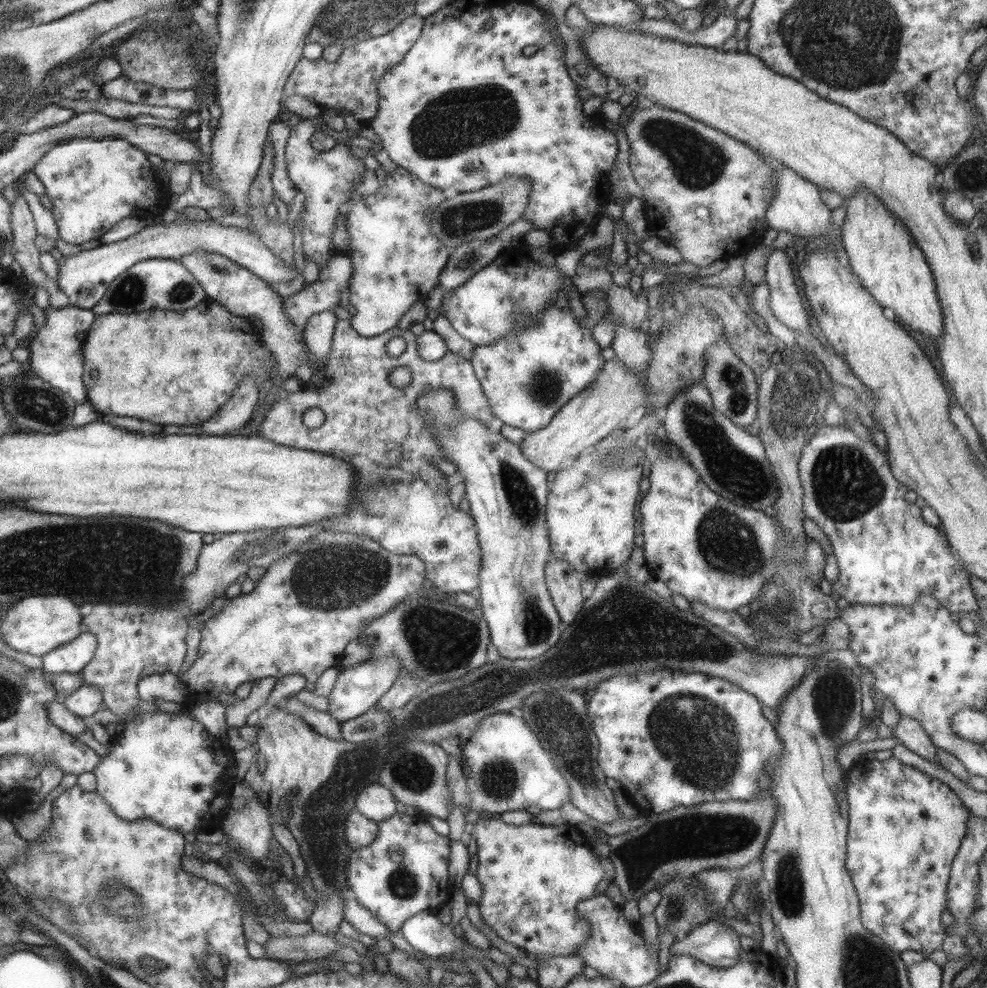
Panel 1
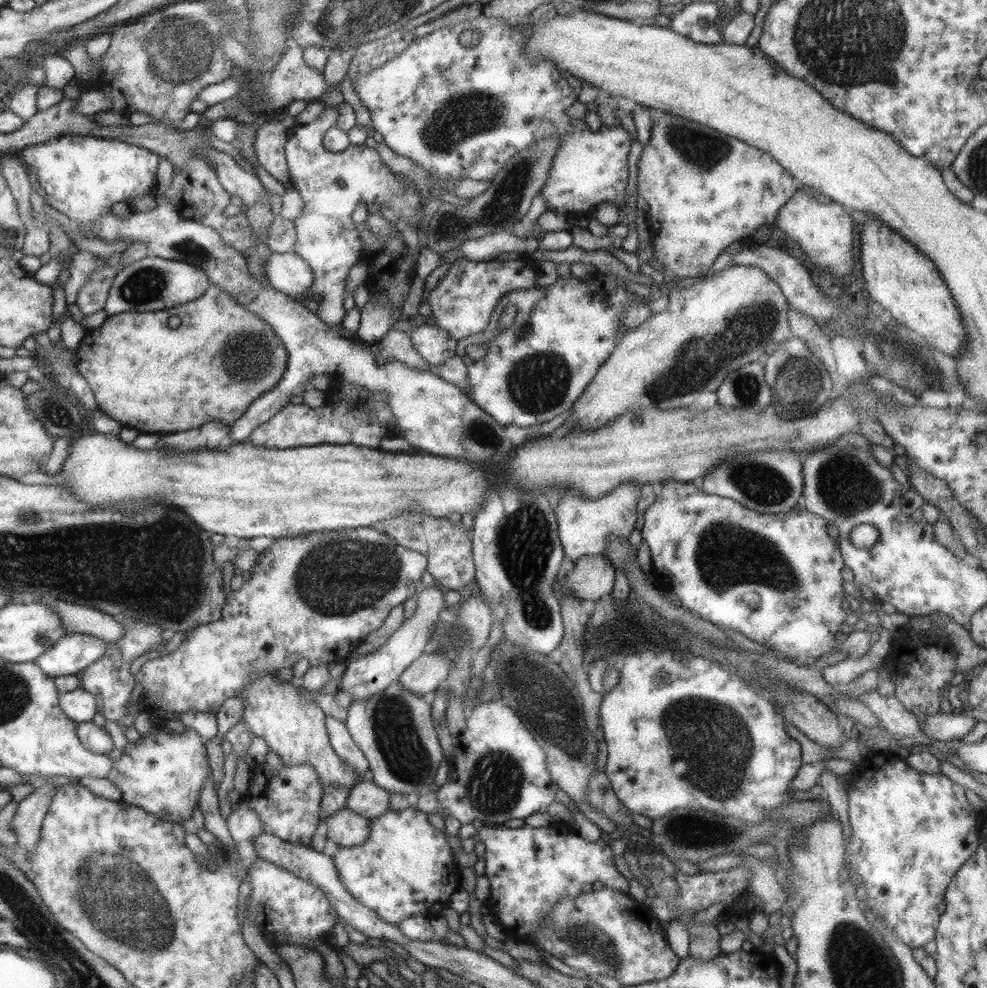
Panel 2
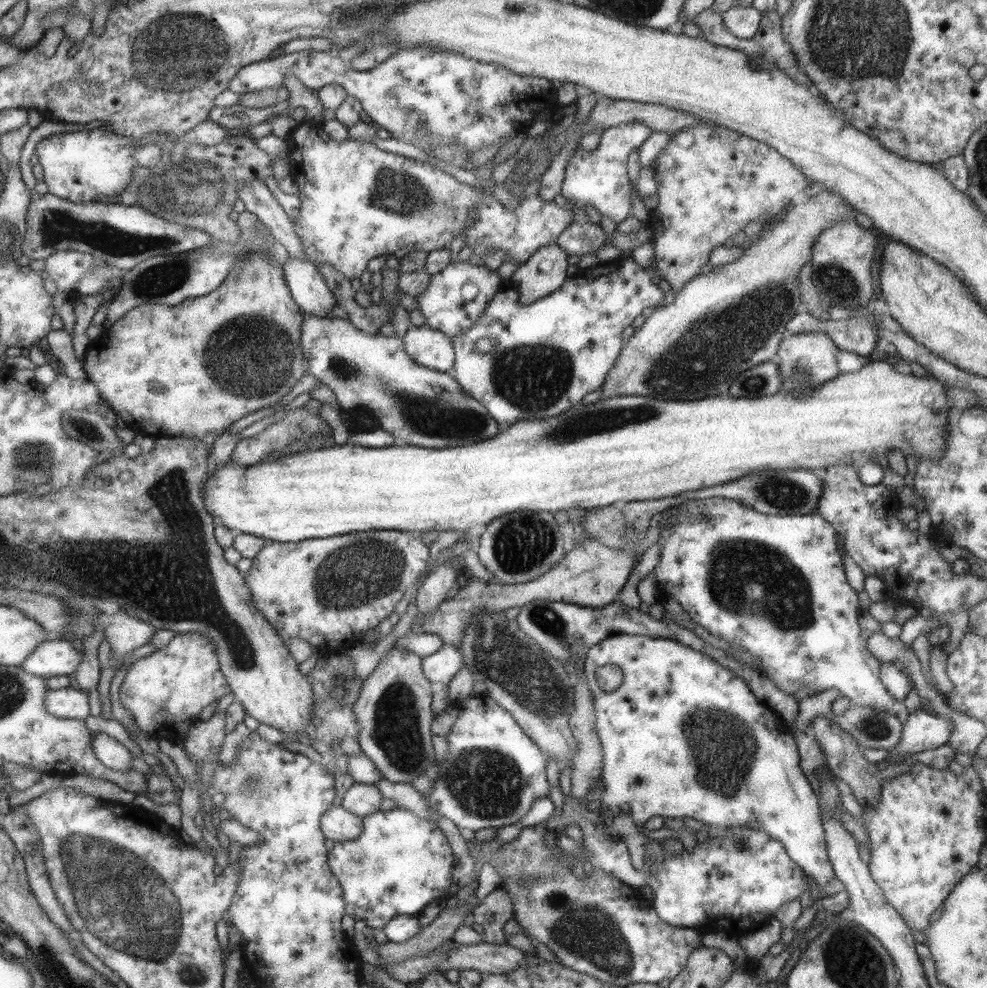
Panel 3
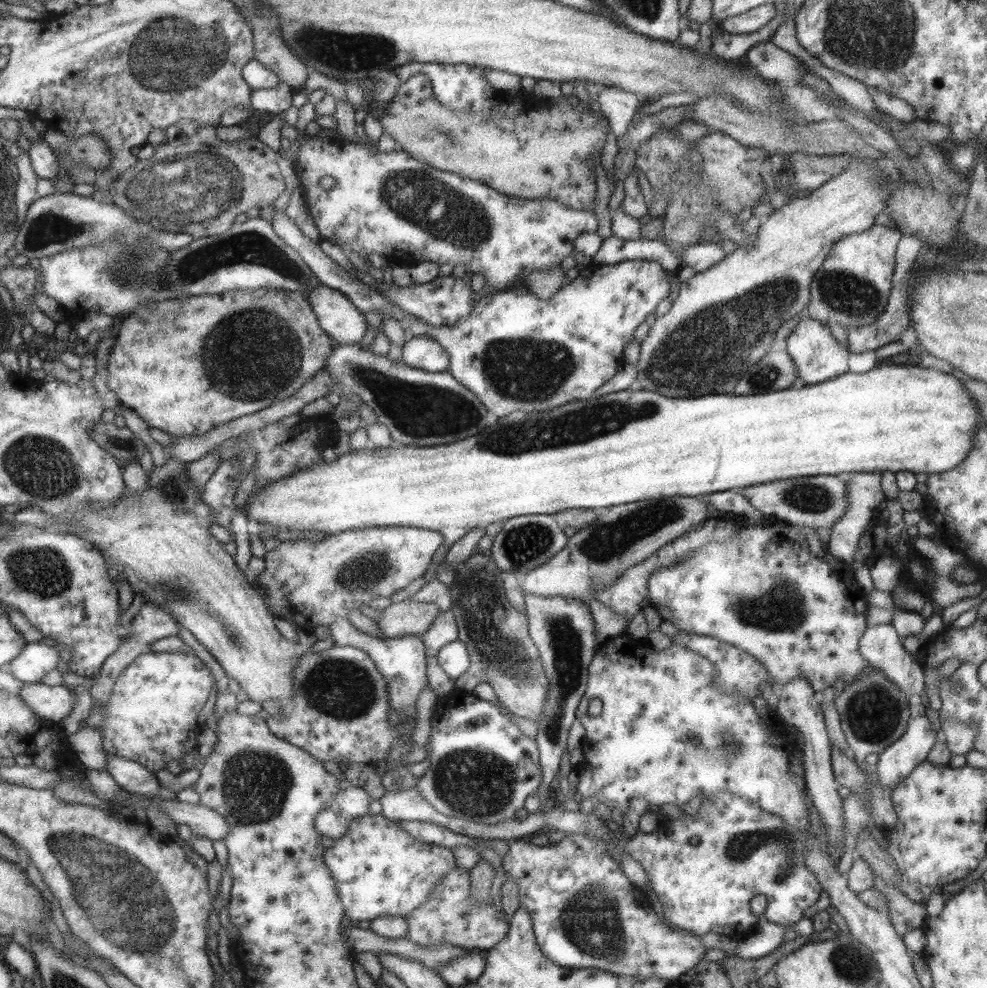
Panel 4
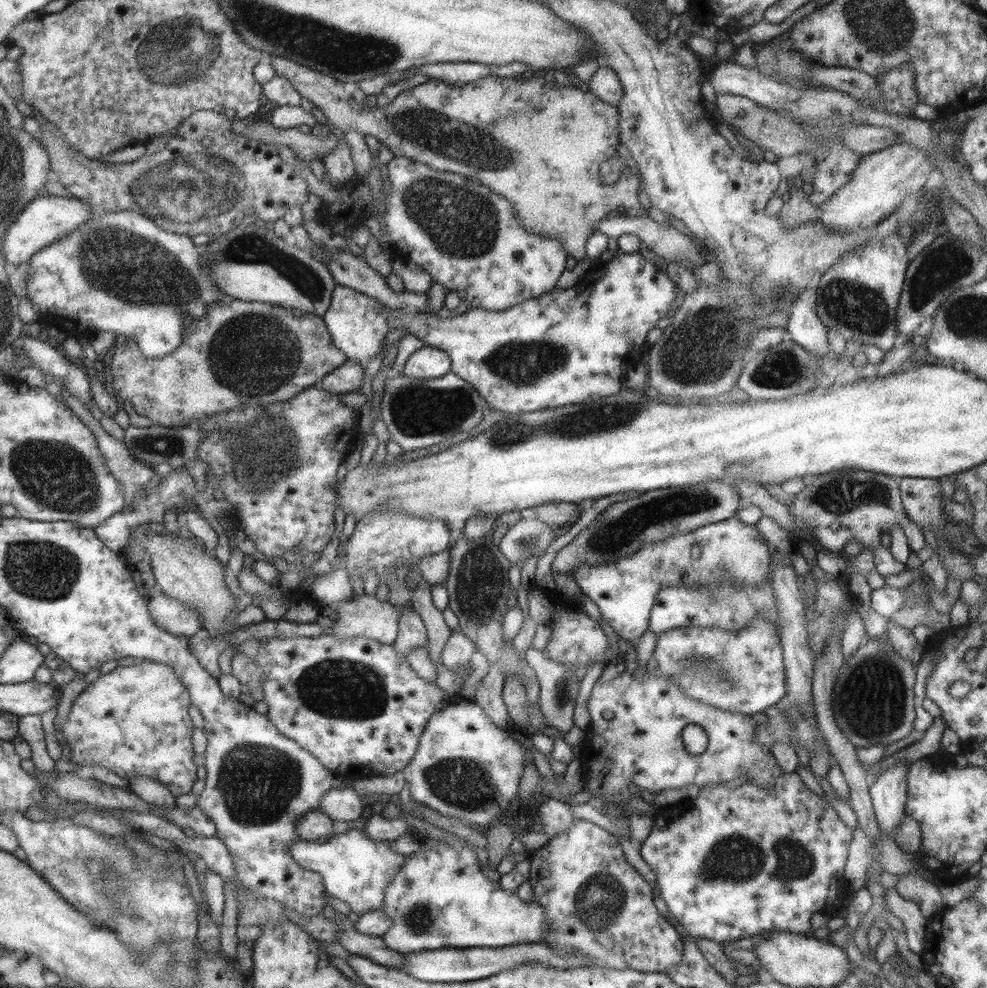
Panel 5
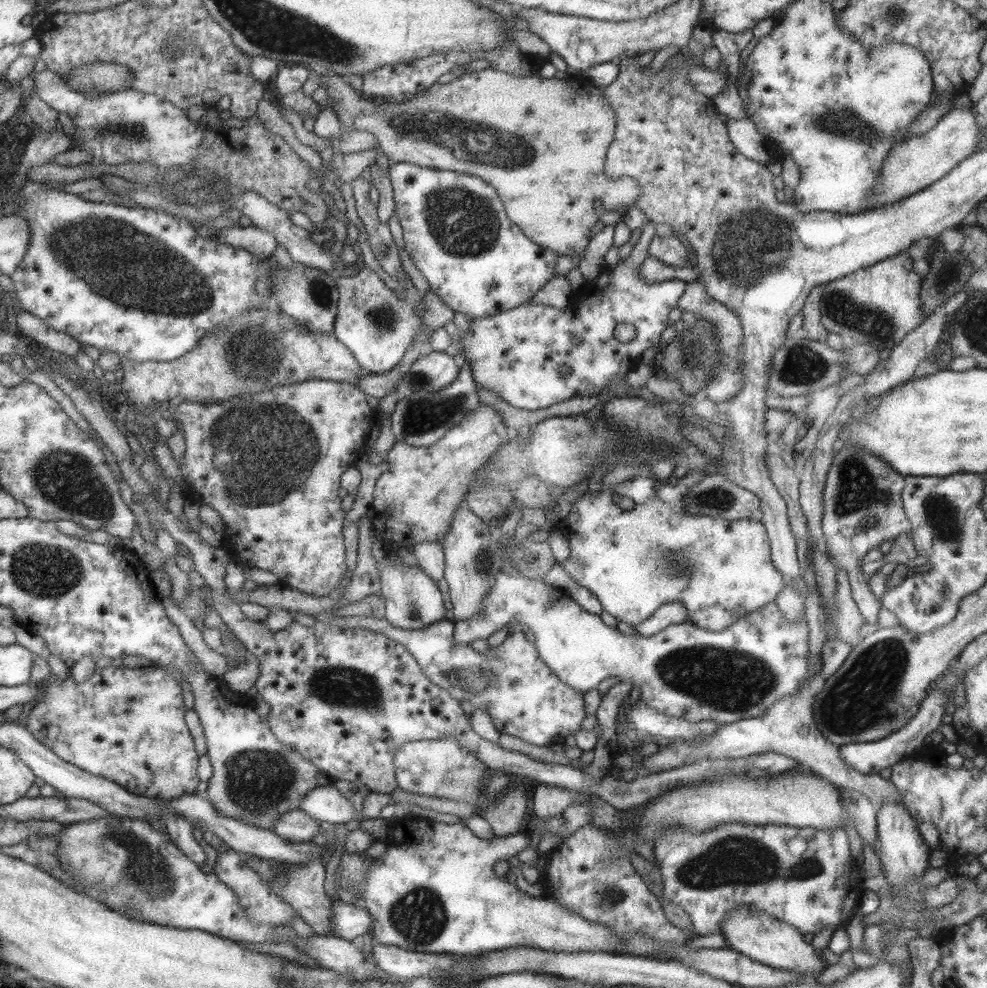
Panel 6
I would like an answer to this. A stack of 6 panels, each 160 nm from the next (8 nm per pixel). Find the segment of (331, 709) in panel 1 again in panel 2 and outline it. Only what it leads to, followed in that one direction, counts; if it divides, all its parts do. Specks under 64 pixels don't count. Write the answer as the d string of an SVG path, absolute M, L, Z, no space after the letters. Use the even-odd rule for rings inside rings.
M433 584L425 590L417 587L413 594L415 602L417 602L413 617L408 621L405 620L381 647L356 658L351 664L347 663L342 672L338 690L349 694L352 702L365 700L378 692L383 692L384 688L396 680L405 668L423 653L423 648L429 640L429 634L435 630L433 626L446 606L443 595L444 590L437 584Z

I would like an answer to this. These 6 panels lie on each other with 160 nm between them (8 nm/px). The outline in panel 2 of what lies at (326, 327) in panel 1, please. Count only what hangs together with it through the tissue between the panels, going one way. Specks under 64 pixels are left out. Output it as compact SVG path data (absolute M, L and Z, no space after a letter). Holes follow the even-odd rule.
M325 106L323 112L319 114L319 118L315 118L313 122L295 124L291 127L284 145L284 157L292 187L298 191L304 204L301 214L292 220L296 232L296 242L292 252L302 258L311 269L313 280L310 284L310 294L313 297L319 297L315 313L326 326L337 326L341 323L341 319L346 314L342 307L346 274L353 264L365 259L361 253L363 243L359 241L359 235L363 234L364 230L353 223L349 216L357 204L364 202L369 209L388 206L399 214L400 220L405 220L416 228L418 217L423 216L421 207L425 203L423 197L420 199L413 191L407 191L399 174L393 173L387 168L381 159L383 153L377 152L373 148L367 148L365 144L349 145L341 152L329 152L323 148L321 140L323 140L325 132L335 125L335 121L337 121L337 107L327 108Z

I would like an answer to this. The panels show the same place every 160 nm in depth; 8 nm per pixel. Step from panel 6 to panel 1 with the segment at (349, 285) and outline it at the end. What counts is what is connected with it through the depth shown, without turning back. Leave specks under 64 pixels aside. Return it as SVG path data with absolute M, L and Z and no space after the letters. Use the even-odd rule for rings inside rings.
M210 219L189 221L188 223L156 223L144 226L133 236L100 244L91 250L83 250L73 256L57 256L56 283L67 295L68 304L77 308L91 309L103 298L107 285L132 264L149 258L165 258L179 261L182 256L192 251L207 251L224 256L261 280L282 282L286 285L296 275L294 265L285 266L269 248L263 246L251 231L235 226L222 226Z

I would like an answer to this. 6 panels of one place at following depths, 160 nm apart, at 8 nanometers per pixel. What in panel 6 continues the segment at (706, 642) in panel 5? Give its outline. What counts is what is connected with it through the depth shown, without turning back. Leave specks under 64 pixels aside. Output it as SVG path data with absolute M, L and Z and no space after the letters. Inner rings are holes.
M501 571L495 577L489 593L483 597L481 611L469 620L453 622L453 640L470 646L473 640L487 638L503 626L513 623L532 632L535 639L533 645L542 662L563 684L578 690L581 695L596 688L601 680L609 676L617 677L619 681L630 680L632 686L640 688L640 698L647 706L689 723L713 720L722 725L760 716L776 700L794 693L806 679L809 667L805 618L795 623L785 621L774 602L757 608L717 633L695 628L686 622L671 624L650 637L638 634L630 636L605 626L598 615L589 614L586 608L581 608L561 590L545 585L540 580L529 580L519 574L507 575Z

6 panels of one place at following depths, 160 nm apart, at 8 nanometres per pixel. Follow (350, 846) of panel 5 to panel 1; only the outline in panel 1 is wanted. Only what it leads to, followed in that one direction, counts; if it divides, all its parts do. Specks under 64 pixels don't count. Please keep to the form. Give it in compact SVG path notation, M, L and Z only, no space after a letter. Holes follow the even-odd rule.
M411 810L395 813L378 823L375 840L369 846L352 849L347 861L346 881L355 900L365 907L387 930L399 931L401 925L419 911L436 911L447 904L453 890L448 879L450 840L433 831L420 813Z

